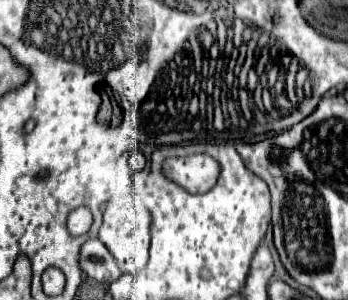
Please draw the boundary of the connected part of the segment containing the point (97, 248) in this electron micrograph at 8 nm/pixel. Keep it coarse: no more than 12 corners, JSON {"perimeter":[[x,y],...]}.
{"perimeter":[[86,240],[78,256],[80,270],[102,284],[118,270],[100,240]]}

